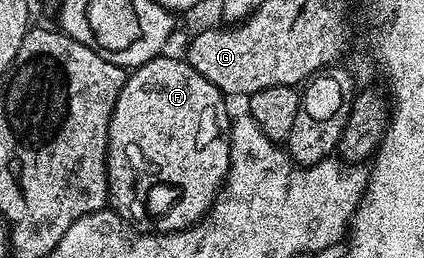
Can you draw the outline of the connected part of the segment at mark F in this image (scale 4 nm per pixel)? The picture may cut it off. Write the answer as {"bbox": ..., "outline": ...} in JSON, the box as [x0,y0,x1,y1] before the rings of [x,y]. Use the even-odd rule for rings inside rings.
{"bbox":[107,54,229,232],"outline":[[[160,54],[155,56],[149,62],[141,65],[141,67],[134,69],[128,75],[125,86],[113,106],[113,114],[109,122],[109,138],[107,139],[107,195],[110,207],[122,220],[136,222],[135,220],[143,220],[147,216],[147,195],[150,194],[151,187],[154,184],[172,184],[175,188],[183,188],[179,192],[179,201],[160,218],[160,225],[158,226],[164,232],[182,232],[184,228],[192,228],[198,220],[202,220],[207,215],[207,211],[215,203],[215,197],[218,196],[219,190],[223,187],[223,182],[227,178],[227,171],[229,170],[228,101],[223,93],[217,90],[217,86],[213,86],[213,82],[209,82],[209,78],[201,78],[201,74],[197,74],[197,70],[193,70],[193,66],[189,66],[186,59],[179,57],[178,60],[175,56],[167,55]]]}

